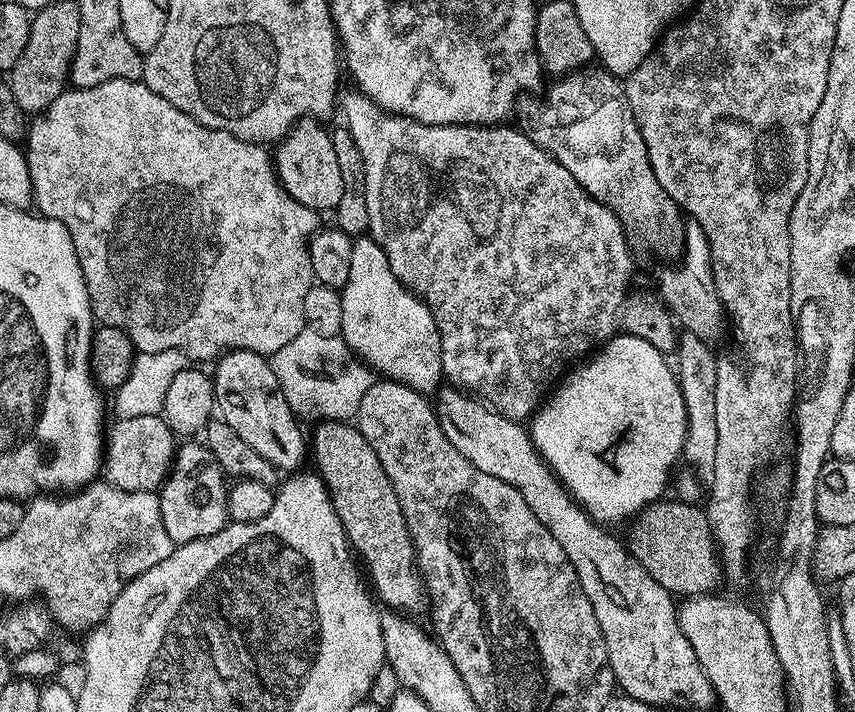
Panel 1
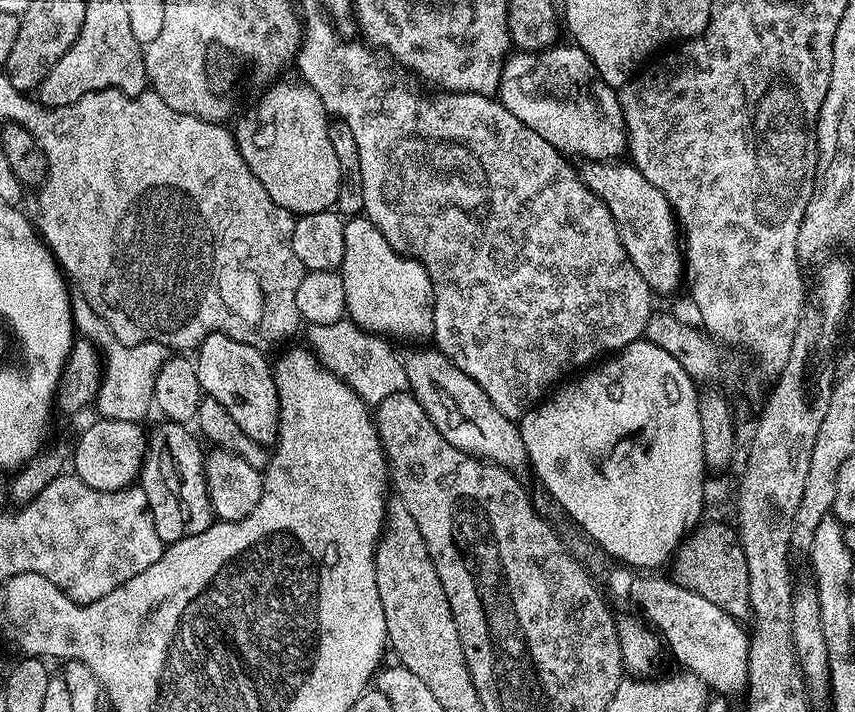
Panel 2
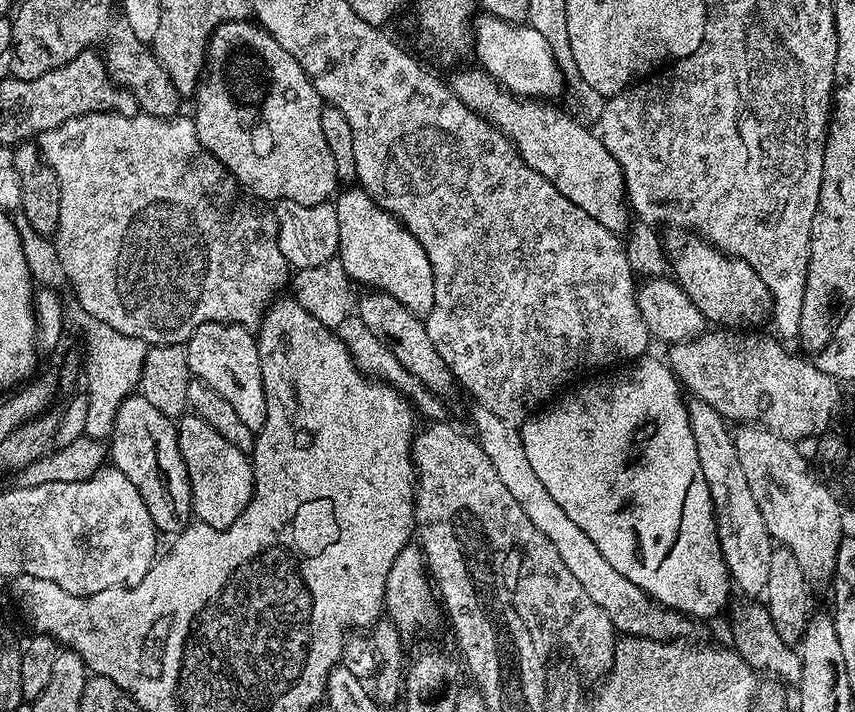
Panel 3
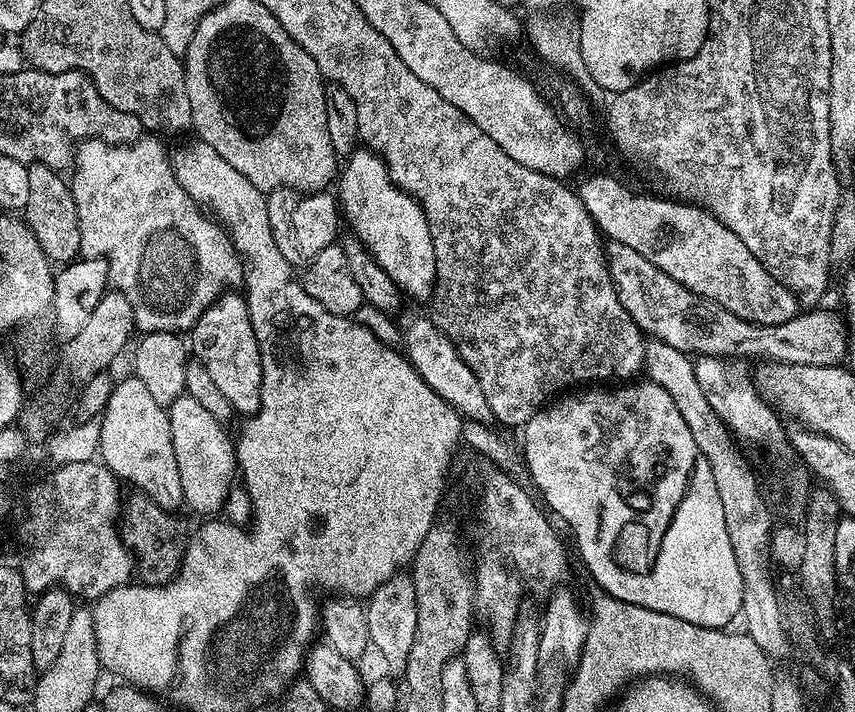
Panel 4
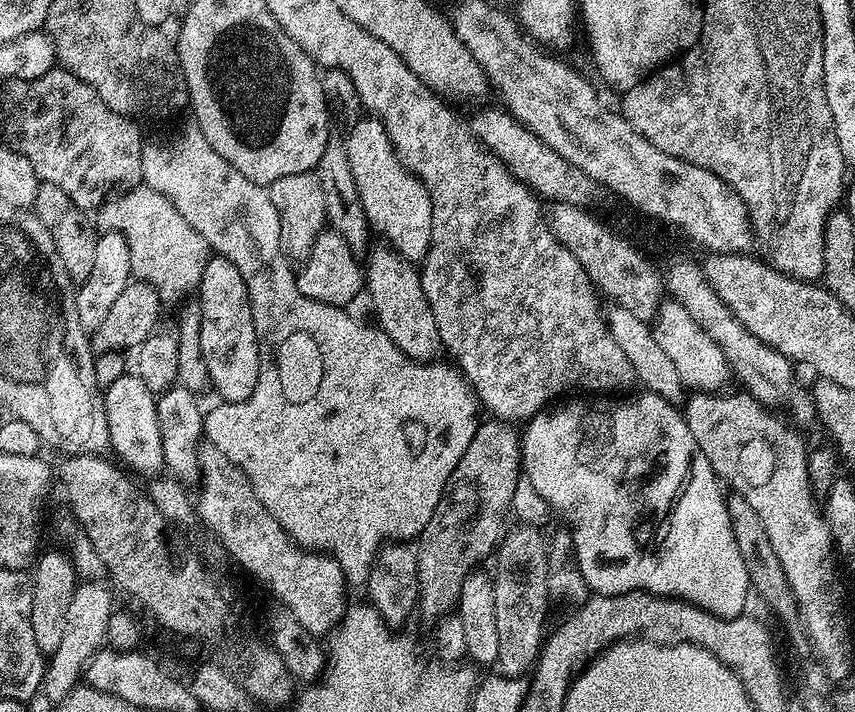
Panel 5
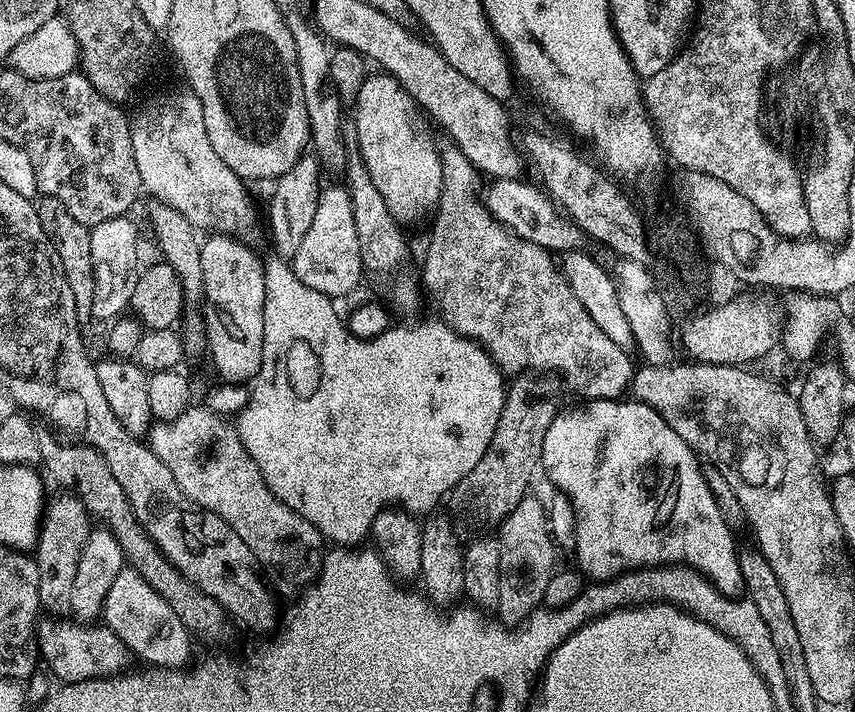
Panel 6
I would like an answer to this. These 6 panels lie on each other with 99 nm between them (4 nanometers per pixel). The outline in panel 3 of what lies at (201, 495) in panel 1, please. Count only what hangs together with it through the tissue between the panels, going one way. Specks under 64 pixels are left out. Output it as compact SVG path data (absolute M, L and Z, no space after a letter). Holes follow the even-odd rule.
M133 394L124 399L118 408L112 433L108 437L111 463L138 486L160 534L179 534L193 519L191 482L180 452L177 427L171 422L171 417L159 412L141 394Z

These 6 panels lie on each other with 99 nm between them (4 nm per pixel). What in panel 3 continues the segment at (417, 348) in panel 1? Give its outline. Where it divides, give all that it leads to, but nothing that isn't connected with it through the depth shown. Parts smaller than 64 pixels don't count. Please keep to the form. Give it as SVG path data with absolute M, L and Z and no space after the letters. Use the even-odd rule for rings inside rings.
M352 186L344 190L344 193L342 192L334 200L336 213L340 219L340 225L338 226L338 234L340 235L338 259L340 265L346 270L349 280L357 285L368 284L364 286L377 292L393 295L402 306L408 308L416 317L427 317L428 311L434 306L434 278L432 277L430 258L426 258L426 250L422 250L420 243L404 229L403 224L396 217L377 206L364 193L363 188Z

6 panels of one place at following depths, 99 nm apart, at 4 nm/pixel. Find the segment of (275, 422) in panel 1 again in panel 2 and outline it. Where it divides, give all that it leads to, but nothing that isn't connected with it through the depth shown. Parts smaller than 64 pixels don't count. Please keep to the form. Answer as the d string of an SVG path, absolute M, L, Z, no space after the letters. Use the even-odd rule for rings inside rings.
M221 332L210 334L200 343L194 352L194 367L196 370L200 389L205 397L212 397L226 408L227 413L238 422L254 441L265 445L275 445L276 438L280 433L280 403L276 393L276 380L274 368L263 351L254 346L246 346L246 342L238 342Z

